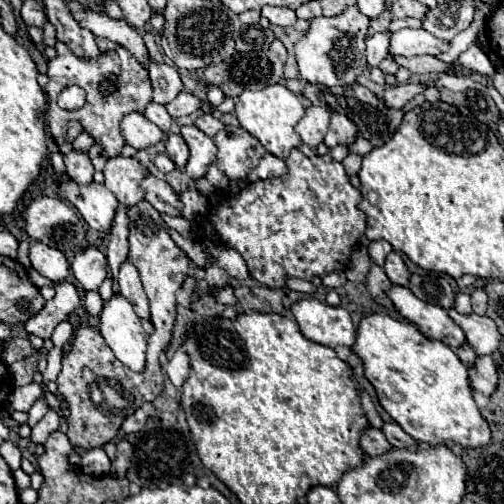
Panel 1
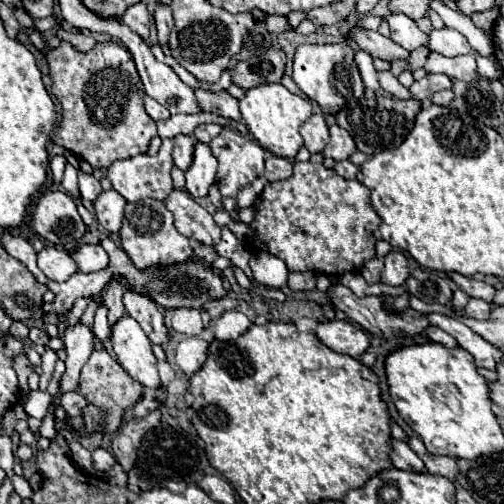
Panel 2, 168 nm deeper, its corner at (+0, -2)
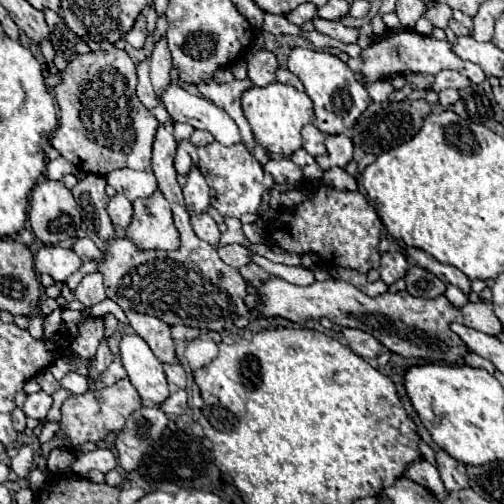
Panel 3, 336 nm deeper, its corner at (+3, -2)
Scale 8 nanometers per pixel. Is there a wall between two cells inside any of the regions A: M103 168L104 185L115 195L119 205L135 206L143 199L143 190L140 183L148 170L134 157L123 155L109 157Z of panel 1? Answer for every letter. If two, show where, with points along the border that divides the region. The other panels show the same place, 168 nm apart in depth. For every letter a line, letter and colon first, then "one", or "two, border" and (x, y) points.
A: one

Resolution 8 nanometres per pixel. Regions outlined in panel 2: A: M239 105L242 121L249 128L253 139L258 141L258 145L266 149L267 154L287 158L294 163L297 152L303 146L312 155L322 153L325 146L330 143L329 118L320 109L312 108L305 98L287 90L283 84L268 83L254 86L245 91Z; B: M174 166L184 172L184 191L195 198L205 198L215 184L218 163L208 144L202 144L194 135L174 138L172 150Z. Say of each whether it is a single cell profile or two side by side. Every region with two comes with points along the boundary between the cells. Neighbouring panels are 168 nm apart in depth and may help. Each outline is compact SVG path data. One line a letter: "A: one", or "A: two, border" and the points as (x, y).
A: two, border (314, 109), (299, 127), (299, 133), (304, 145)
B: two, border (197, 141), (192, 162), (184, 172)

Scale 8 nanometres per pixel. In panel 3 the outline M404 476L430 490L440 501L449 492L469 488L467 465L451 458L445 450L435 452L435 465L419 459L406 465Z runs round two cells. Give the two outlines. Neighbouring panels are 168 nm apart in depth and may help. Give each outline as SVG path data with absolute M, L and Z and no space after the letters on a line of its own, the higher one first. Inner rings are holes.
M438 448L435 452L435 466L438 468L440 479L442 479L447 493L469 488L467 465L451 458L441 448Z
M419 459L407 464L404 476L430 490L440 501L444 501L447 496L447 490L440 479L438 468L427 460Z

